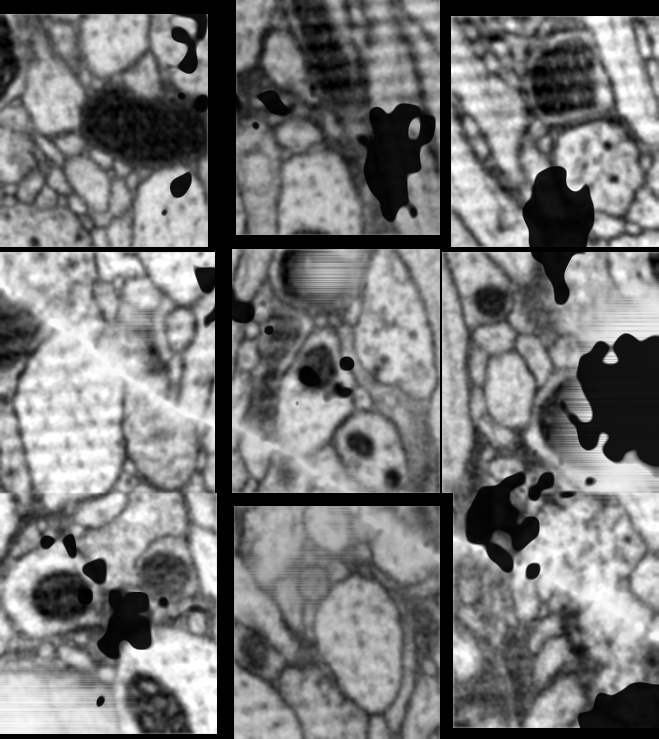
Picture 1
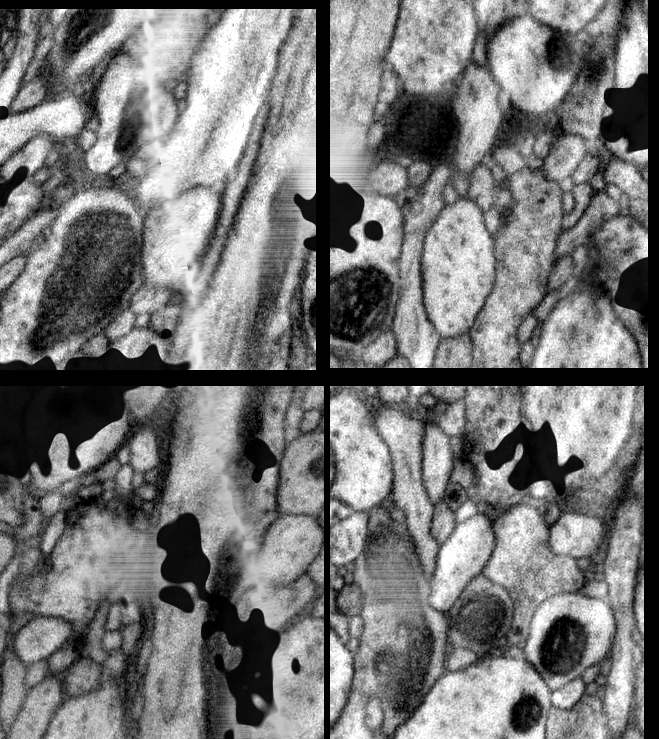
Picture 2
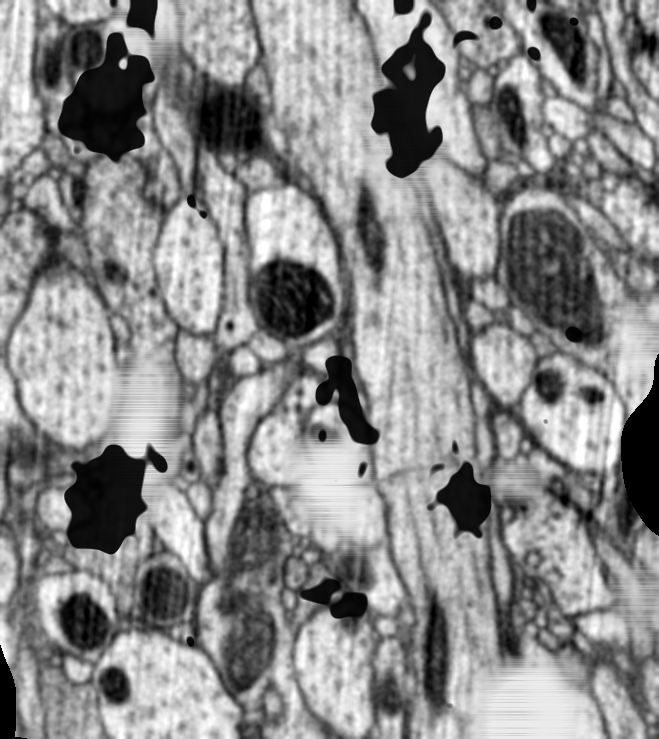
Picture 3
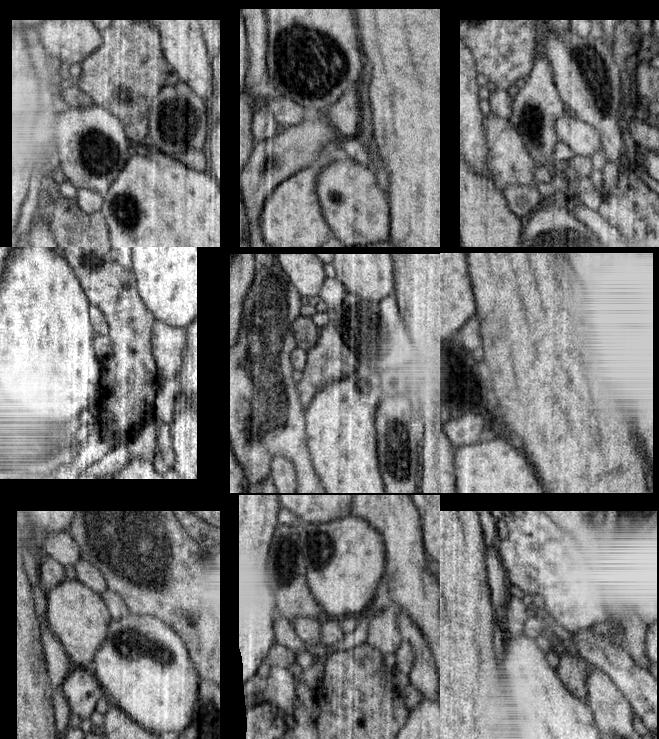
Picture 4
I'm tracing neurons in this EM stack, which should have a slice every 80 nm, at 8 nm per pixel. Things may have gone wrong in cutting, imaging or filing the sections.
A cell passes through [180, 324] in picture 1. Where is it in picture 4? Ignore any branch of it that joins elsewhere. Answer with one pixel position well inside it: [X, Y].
[169, 345]

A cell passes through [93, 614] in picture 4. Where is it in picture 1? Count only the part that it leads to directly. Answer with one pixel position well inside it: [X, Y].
[509, 388]

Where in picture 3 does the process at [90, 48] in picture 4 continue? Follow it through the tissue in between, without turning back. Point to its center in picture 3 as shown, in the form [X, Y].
[63, 510]

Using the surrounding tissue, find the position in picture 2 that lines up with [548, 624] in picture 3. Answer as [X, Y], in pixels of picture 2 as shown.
[102, 629]

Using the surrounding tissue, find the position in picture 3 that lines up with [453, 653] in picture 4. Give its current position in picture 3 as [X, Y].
[455, 635]

